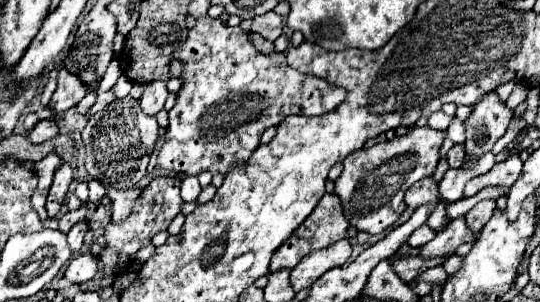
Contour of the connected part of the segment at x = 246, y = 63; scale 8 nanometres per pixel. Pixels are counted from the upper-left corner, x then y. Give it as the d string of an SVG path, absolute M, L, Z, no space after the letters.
M199 16L195 20L195 26L189 30L189 36L185 44L171 54L171 60L183 62L181 70L181 88L177 92L175 106L169 110L169 128L167 138L159 150L157 156L157 168L171 170L173 174L185 174L185 176L197 176L203 170L209 170L211 174L227 174L235 164L245 162L253 150L259 146L261 134L271 128L279 126L283 118L289 114L305 114L305 116L321 116L325 112L335 110L337 104L345 100L345 90L331 86L329 82L301 74L287 66L285 54L261 54L253 42L249 32L227 26L225 18L211 18L211 16Z

